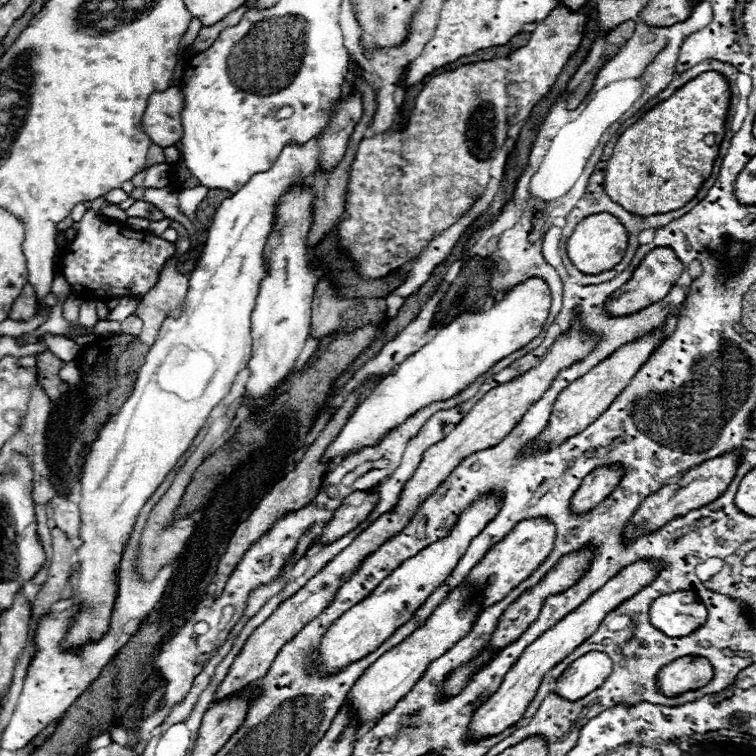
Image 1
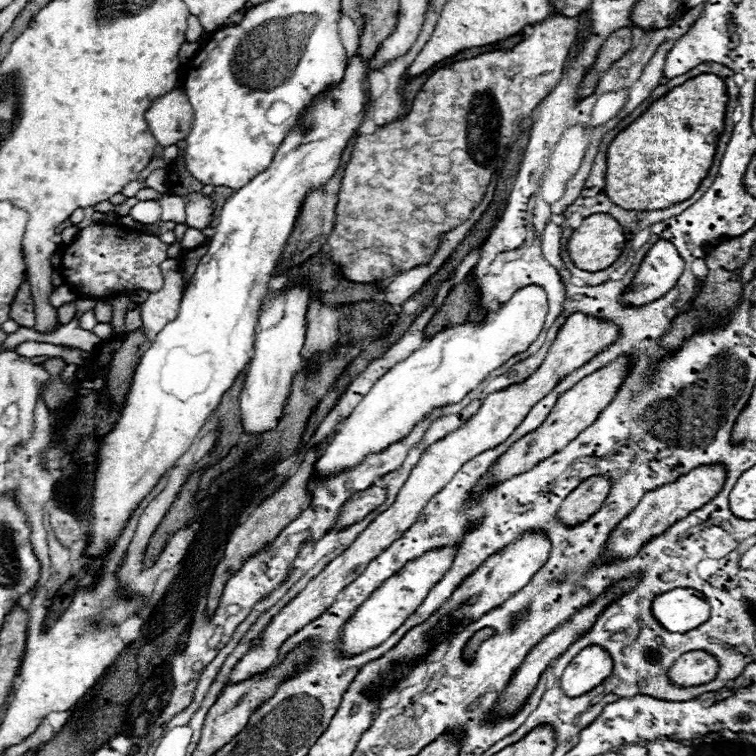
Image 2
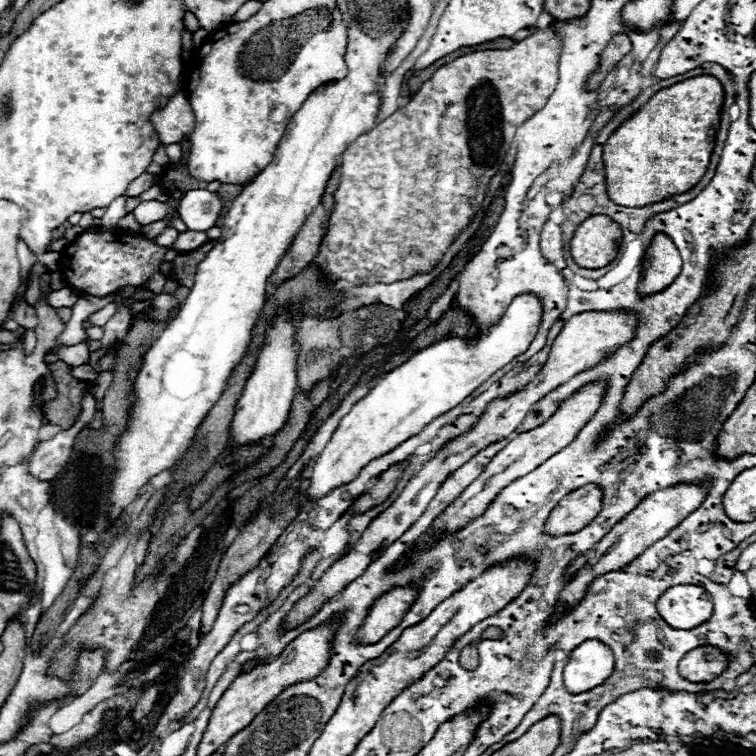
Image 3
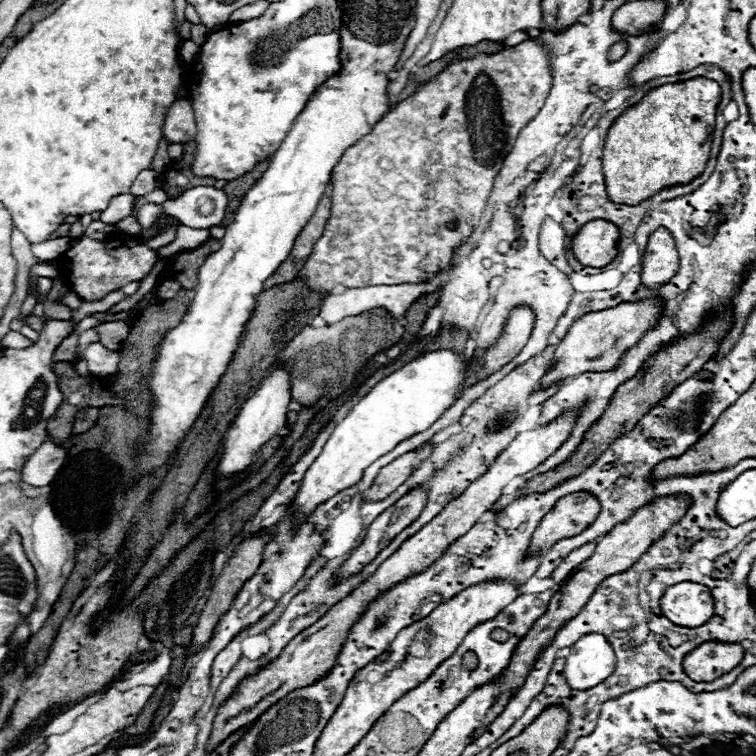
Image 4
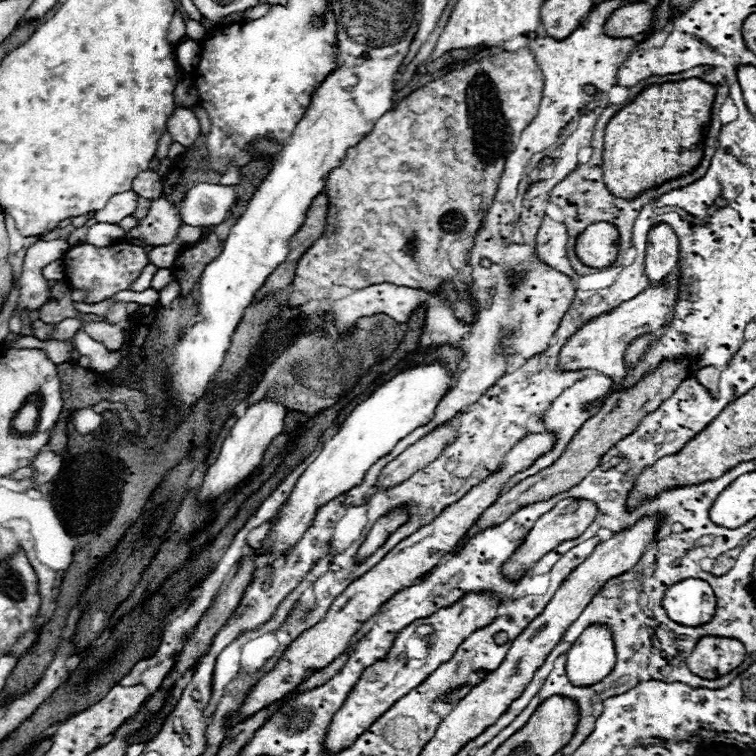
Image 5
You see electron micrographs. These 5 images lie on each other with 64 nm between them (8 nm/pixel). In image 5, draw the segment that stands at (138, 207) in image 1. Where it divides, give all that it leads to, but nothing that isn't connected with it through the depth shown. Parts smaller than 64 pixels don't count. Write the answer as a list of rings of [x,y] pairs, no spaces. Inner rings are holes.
[[[202,182],[190,188],[184,200],[180,200],[176,206],[184,224],[210,228],[228,218],[228,210],[234,202],[236,198],[230,186]]]

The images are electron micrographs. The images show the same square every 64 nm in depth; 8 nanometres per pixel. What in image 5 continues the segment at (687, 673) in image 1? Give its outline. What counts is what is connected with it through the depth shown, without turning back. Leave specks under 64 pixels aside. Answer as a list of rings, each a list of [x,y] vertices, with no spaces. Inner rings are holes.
[[[706,636],[698,640],[686,664],[694,676],[714,680],[718,676],[724,676],[726,672],[732,672],[738,664],[744,662],[744,658],[746,650],[742,642],[730,638]]]

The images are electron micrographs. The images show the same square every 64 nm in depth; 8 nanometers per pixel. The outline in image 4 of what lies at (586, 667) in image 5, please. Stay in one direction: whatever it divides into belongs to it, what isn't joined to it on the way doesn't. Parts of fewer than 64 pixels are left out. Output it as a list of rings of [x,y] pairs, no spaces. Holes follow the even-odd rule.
[[[598,634],[582,636],[566,658],[564,676],[572,690],[590,690],[614,672],[616,656],[608,640]]]

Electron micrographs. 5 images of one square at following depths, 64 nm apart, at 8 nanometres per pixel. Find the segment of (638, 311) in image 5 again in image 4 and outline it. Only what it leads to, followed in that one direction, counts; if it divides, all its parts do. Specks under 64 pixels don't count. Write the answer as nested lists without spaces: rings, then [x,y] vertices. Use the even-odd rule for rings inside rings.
[[[634,302],[634,304],[620,304],[616,308],[584,314],[570,326],[566,336],[558,342],[558,346],[554,350],[552,368],[540,380],[540,386],[548,388],[564,378],[574,378],[582,372],[600,372],[600,370],[616,368],[622,352],[626,348],[634,346],[640,340],[640,336],[646,332],[646,328],[654,326],[658,312],[660,312],[660,308],[654,302]]]

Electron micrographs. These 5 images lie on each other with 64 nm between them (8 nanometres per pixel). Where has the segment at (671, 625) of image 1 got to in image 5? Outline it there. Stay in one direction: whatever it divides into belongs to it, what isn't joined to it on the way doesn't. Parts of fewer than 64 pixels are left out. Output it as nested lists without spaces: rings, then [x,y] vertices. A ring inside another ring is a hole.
[[[688,578],[666,590],[662,608],[670,620],[682,626],[700,626],[712,620],[716,612],[716,598],[710,584],[704,580]]]

